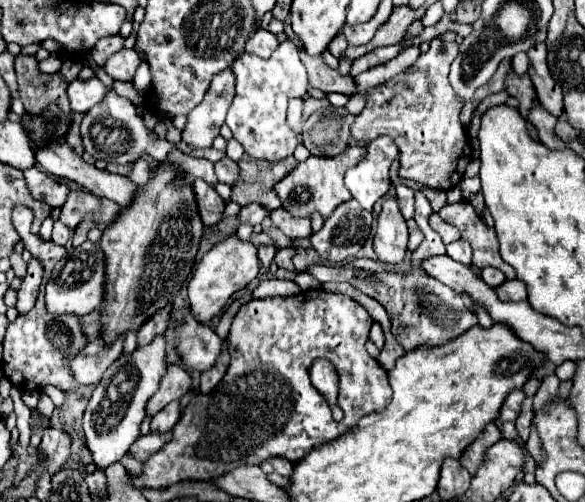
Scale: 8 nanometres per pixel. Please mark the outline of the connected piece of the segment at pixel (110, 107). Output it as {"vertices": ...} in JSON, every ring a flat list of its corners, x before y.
{"vertices":[[94,68,94,72,96,72,96,78,102,80,102,84,106,84,110,88,110,92,106,94,106,100,98,102,94,108,90,108,90,112,84,114,84,120,80,124,80,136,82,136,86,152,92,154,96,160,106,160,106,162,114,162,114,164,128,164,132,160,138,160,140,154,146,150,156,160,164,162,172,144,156,138,152,132,148,132,144,128,144,122,136,114,134,104,128,98,120,98,114,92,114,88,112,88,114,80,110,80,110,76,102,68]]}

